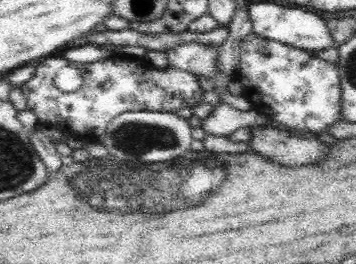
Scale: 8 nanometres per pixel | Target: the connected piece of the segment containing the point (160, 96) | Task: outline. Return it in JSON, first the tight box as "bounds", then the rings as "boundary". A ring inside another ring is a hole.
{"bounds":[22,56,203,141],"boundary":[[[62,56],[42,58],[35,74],[22,84],[22,91],[26,96],[26,108],[37,115],[40,128],[58,128],[67,136],[87,141],[97,141],[105,134],[109,122],[124,112],[174,113],[185,108],[193,109],[203,102],[198,77],[171,66],[158,69],[149,66],[144,58],[128,56],[88,63],[73,62]],[[60,66],[73,66],[81,72],[83,82],[75,92],[65,93],[53,84]]]}

